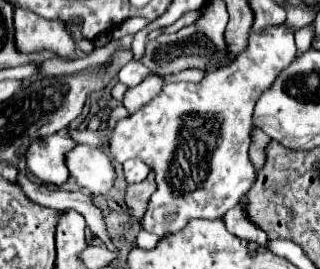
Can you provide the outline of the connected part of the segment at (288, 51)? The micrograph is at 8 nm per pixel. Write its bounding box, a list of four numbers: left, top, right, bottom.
[109,25,295,237]

